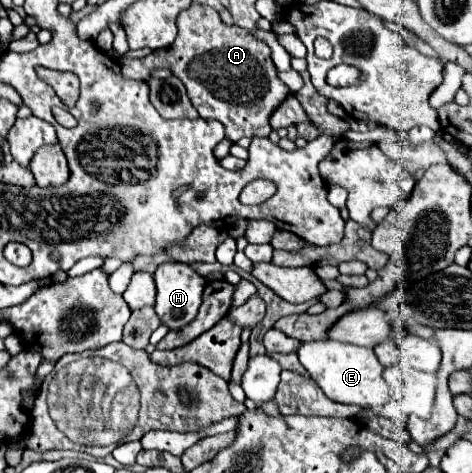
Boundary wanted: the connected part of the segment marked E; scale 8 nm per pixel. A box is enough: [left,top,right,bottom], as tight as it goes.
[297,340,389,408]

